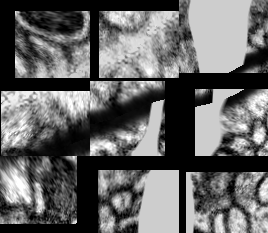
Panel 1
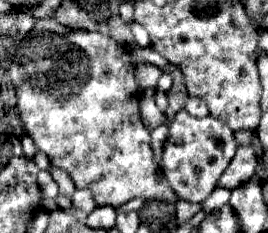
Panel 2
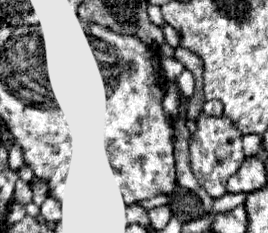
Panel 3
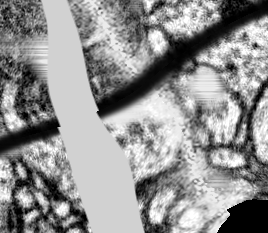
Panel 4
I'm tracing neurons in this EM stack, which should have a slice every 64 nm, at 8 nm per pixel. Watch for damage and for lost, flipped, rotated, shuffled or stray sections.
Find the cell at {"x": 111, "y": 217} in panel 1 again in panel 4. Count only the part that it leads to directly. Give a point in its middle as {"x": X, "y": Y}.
{"x": 158, "y": 208}

